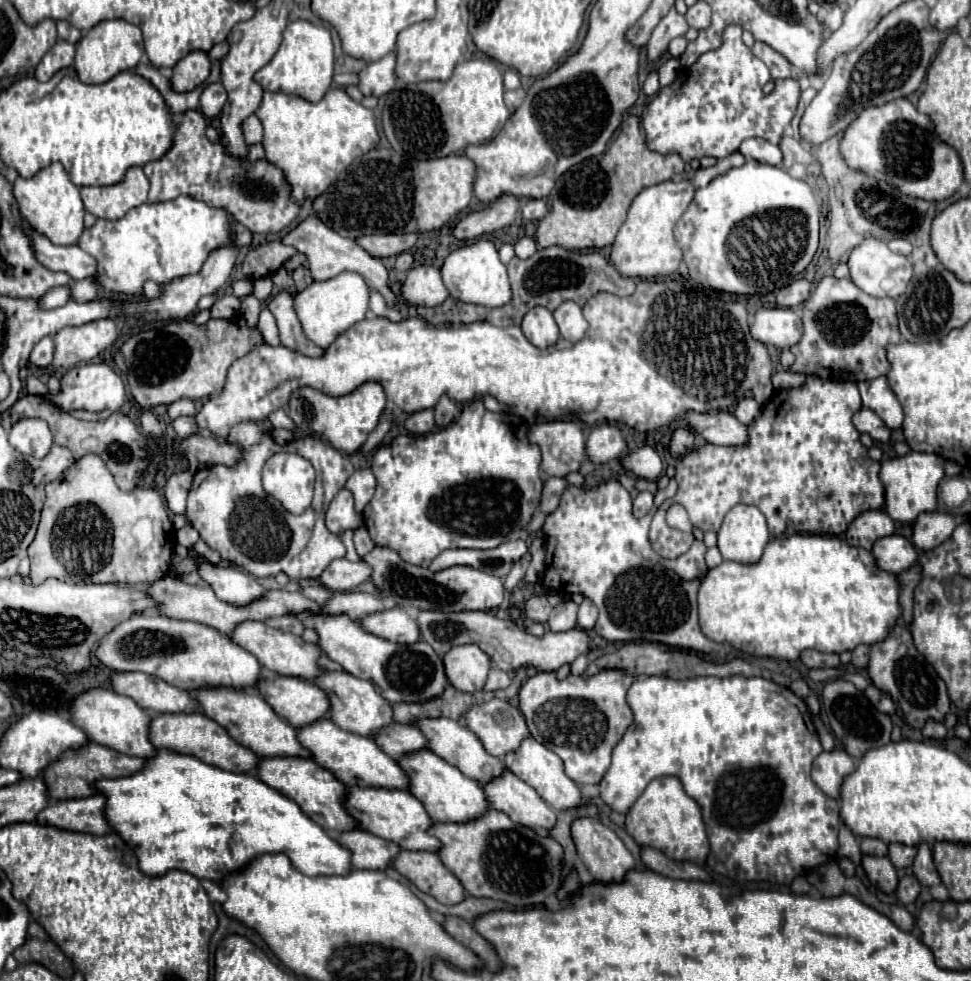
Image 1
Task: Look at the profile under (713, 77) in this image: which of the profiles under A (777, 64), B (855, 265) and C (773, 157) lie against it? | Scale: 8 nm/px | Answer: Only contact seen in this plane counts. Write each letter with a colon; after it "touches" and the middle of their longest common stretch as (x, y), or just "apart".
A: touches (762, 61)
B: apart
C: touches (760, 137)

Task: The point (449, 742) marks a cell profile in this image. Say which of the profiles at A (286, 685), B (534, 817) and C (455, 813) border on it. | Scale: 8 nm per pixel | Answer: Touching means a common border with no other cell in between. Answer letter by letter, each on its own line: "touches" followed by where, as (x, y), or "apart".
A: apart
B: touches (495, 778)
C: touches (454, 766)

